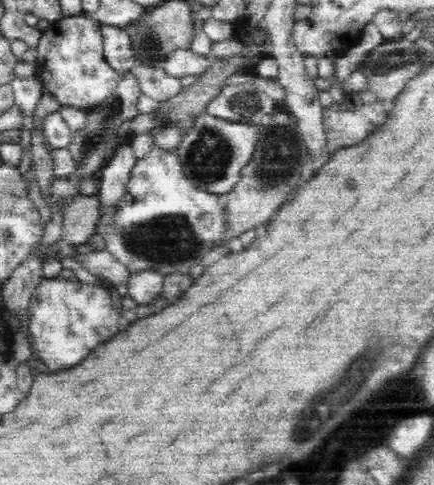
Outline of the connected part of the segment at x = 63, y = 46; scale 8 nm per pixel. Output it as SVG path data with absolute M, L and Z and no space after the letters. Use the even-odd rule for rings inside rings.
M83 16L64 17L58 22L53 22L37 40L37 61L35 64L40 68L44 90L51 94L61 105L72 108L90 110L102 104L116 90L122 76L115 72L102 53L102 38L97 30L99 23L92 20L84 20Z

